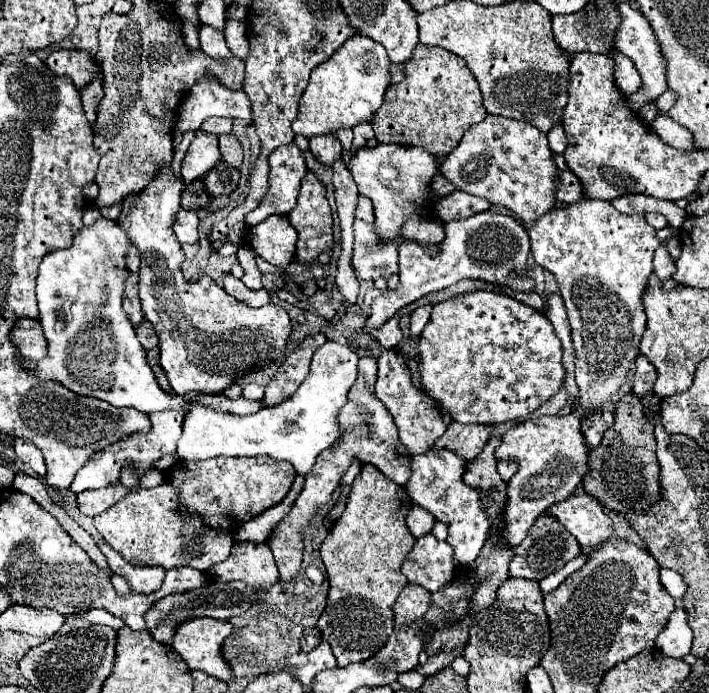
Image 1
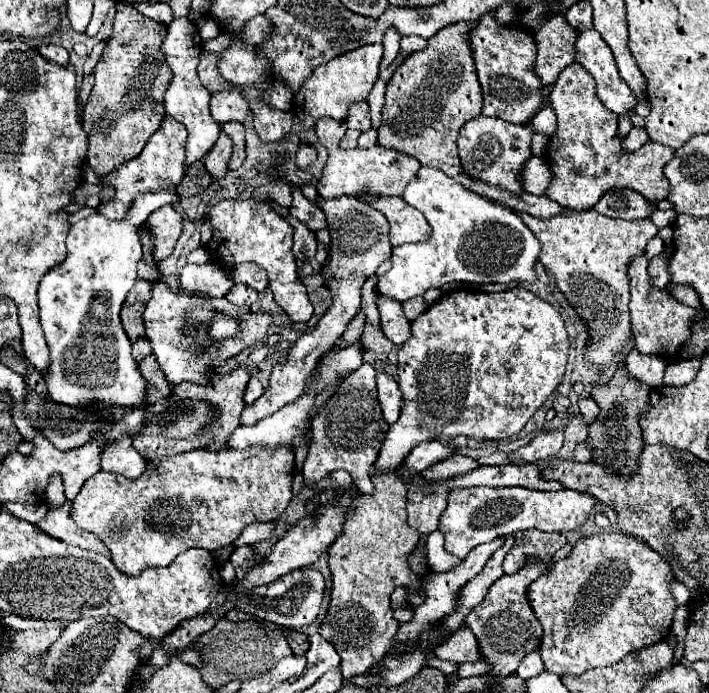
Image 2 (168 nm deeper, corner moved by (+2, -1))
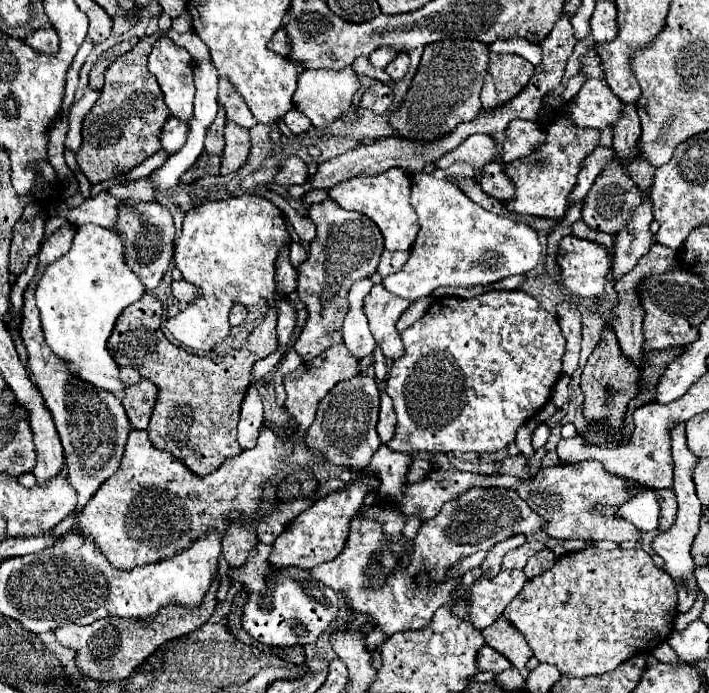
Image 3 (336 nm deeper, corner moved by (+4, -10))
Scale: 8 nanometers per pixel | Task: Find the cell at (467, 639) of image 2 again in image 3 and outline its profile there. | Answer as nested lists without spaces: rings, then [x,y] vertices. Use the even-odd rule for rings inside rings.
[[[484,646],[482,652],[480,652],[480,656],[478,656],[478,666],[480,666],[480,670],[492,670],[492,672],[500,674],[506,668],[510,668],[512,664],[500,652],[496,652],[494,648]]]

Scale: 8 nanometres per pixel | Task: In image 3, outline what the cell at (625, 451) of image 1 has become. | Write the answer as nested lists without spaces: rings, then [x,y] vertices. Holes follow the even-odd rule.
[[[604,326],[600,332],[600,342],[582,372],[580,388],[584,392],[584,418],[588,422],[606,424],[606,428],[618,432],[618,428],[622,428],[622,416],[626,416],[626,404],[634,398],[634,392],[638,392],[638,376],[638,368],[622,354],[612,328]]]

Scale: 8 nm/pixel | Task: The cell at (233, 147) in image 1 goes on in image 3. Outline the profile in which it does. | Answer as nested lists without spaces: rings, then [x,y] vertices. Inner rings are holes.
[[[228,120],[226,128],[224,128],[224,140],[226,140],[226,146],[224,146],[222,166],[220,166],[222,176],[244,166],[246,158],[250,154],[250,134],[246,128],[240,128],[238,124]]]

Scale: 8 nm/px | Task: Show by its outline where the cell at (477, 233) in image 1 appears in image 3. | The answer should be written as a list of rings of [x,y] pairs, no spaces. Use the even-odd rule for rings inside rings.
[[[416,174],[412,178],[414,188],[410,194],[410,204],[418,214],[420,232],[410,250],[410,260],[404,264],[404,268],[398,274],[384,278],[384,286],[390,292],[414,302],[432,294],[432,290],[436,290],[438,286],[486,286],[512,274],[526,274],[538,264],[540,242],[530,224],[524,224],[508,216],[498,216],[480,208],[456,184],[450,184],[446,178],[438,180],[432,174]]]

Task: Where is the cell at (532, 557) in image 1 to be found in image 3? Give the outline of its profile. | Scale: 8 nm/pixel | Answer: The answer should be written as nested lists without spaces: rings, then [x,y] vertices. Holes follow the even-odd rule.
[[[526,542],[526,544],[522,544],[520,548],[510,550],[510,552],[504,556],[502,568],[504,568],[504,570],[524,568],[524,566],[526,566],[526,560],[528,560],[534,552],[538,552],[538,550],[542,550],[542,548],[544,548],[542,542]]]

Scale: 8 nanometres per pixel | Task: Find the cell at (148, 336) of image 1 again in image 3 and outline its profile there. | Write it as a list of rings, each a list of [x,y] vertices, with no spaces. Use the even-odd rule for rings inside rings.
[[[122,366],[120,368],[120,380],[124,380],[124,386],[132,386],[140,380],[140,374],[132,366]]]

